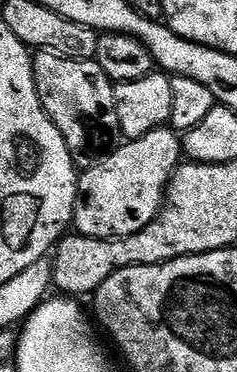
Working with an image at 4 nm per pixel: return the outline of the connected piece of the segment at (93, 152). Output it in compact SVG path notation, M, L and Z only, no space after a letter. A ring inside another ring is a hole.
M49 51L35 52L33 59L36 91L40 95L40 103L52 119L52 123L56 123L60 135L64 135L70 152L78 159L82 157L101 159L110 156L118 148L123 136L120 131L120 115L116 115L115 82L110 80L104 67L100 67L97 60L79 61L77 57L67 57L61 53Z

